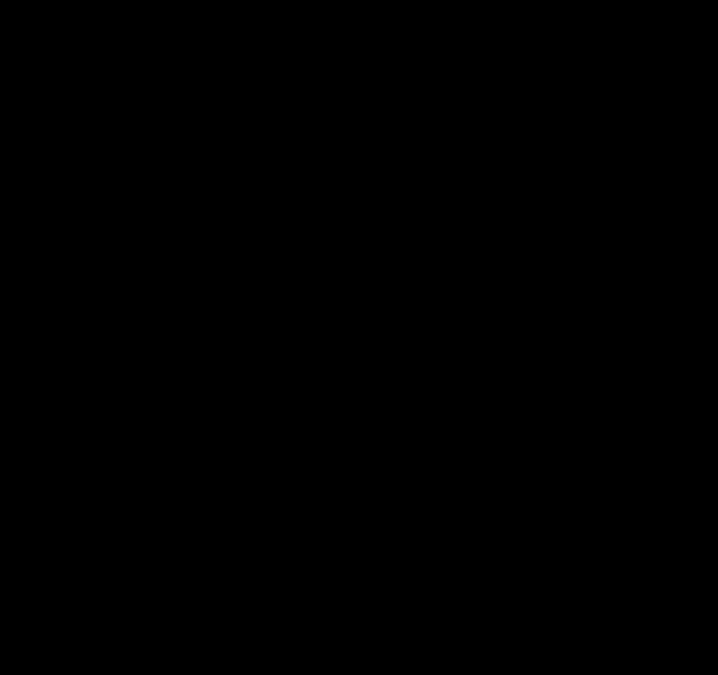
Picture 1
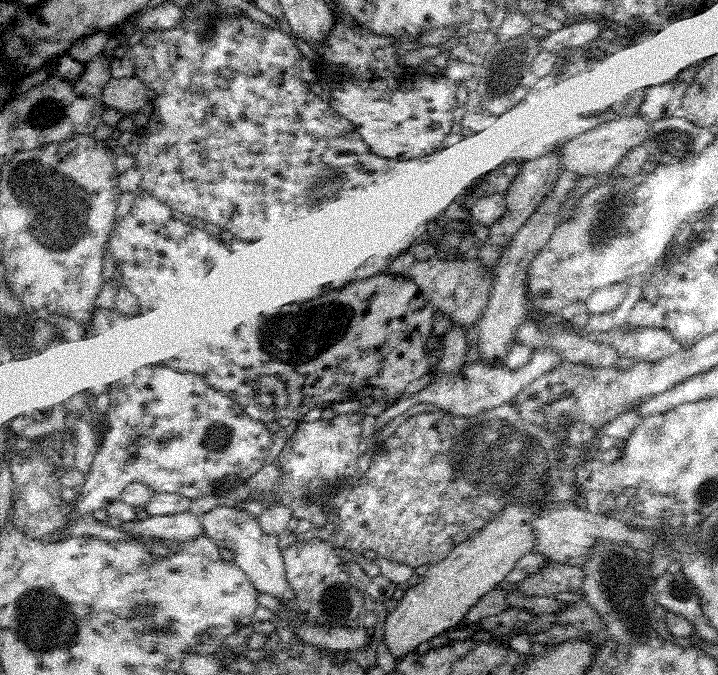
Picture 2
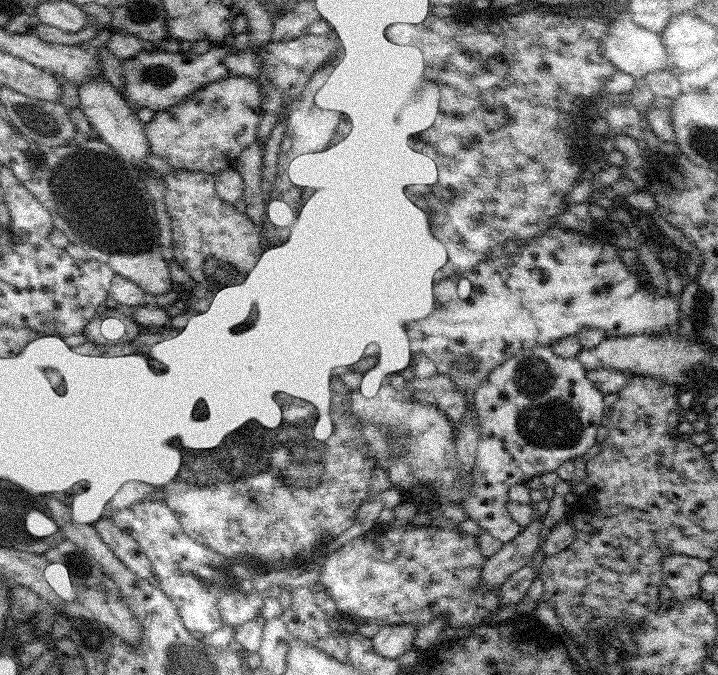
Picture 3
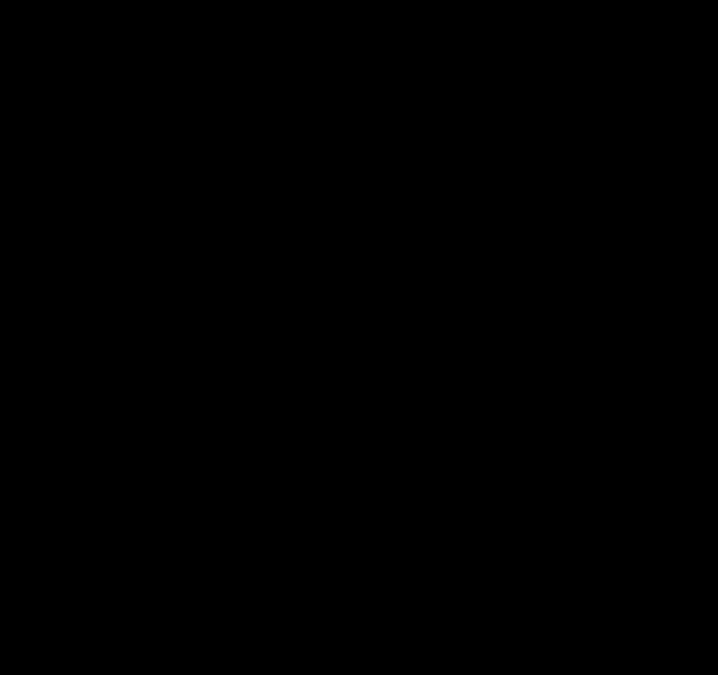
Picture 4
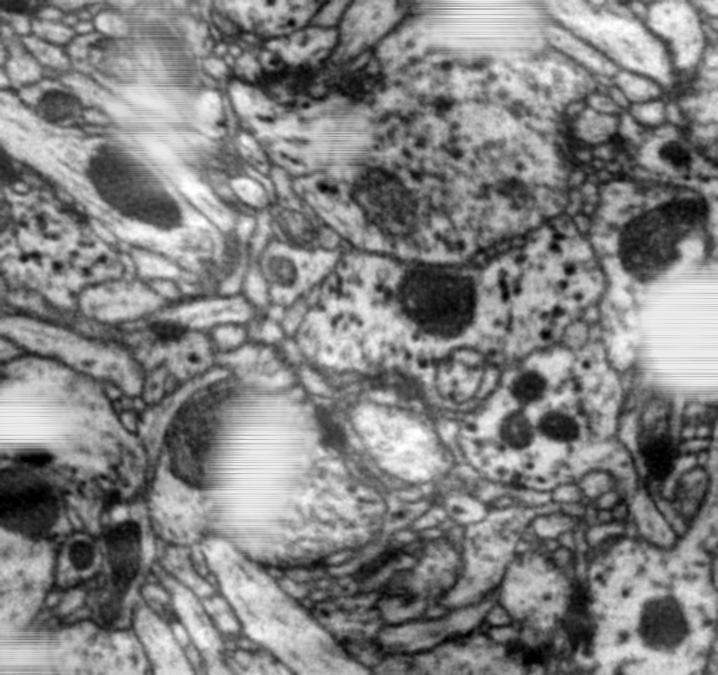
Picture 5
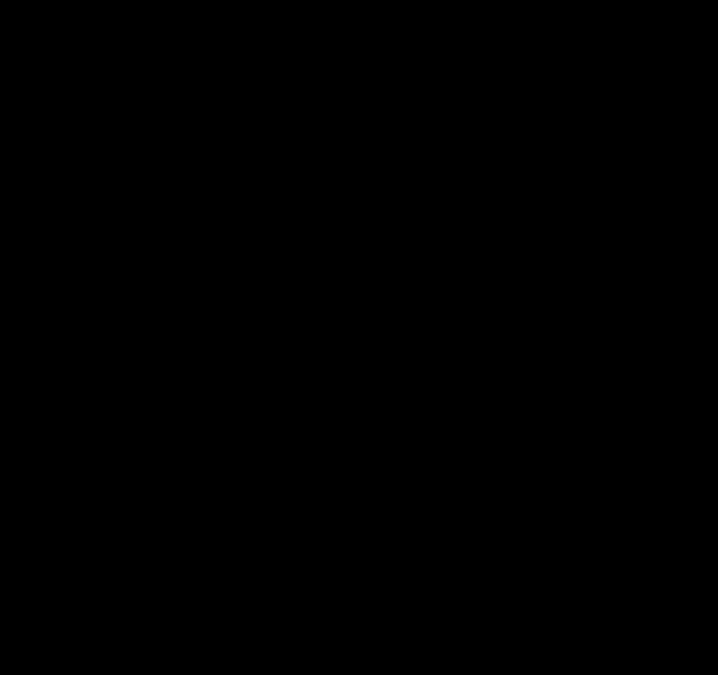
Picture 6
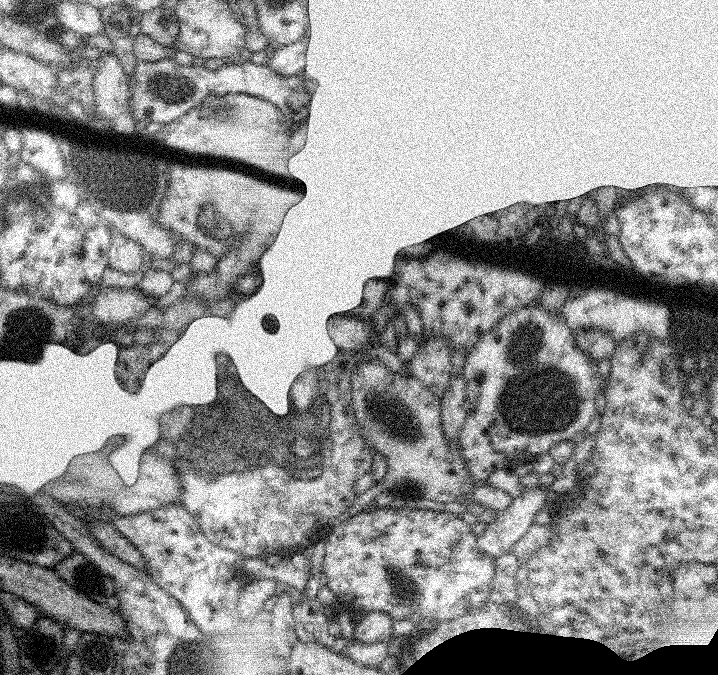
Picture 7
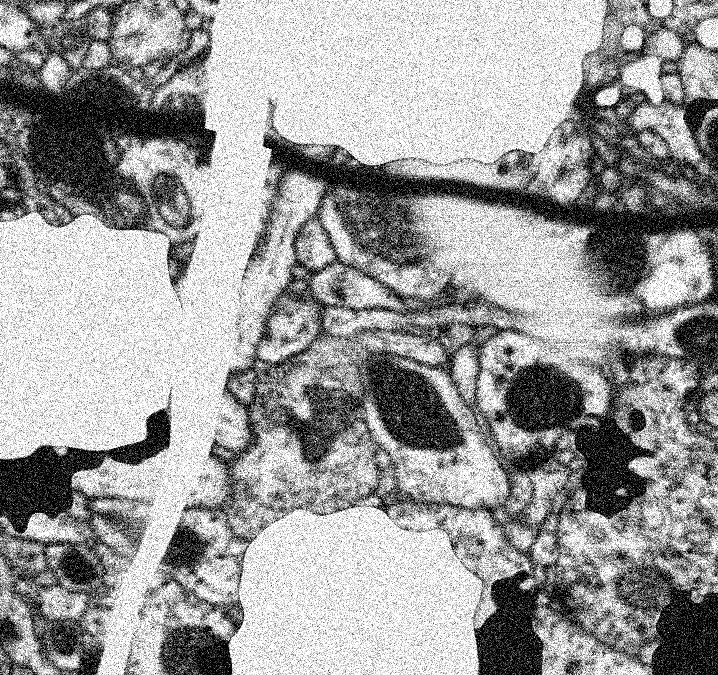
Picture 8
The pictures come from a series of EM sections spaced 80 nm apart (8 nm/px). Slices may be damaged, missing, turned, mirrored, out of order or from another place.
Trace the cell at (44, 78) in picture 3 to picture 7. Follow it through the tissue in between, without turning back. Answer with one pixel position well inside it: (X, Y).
(18, 71)

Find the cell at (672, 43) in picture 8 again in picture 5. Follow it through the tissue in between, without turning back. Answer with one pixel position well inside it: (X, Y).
(566, 41)

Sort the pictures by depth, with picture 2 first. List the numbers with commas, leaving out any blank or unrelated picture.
2, 5, 3, 7, 8

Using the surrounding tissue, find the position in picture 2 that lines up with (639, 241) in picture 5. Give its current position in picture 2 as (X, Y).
(70, 209)

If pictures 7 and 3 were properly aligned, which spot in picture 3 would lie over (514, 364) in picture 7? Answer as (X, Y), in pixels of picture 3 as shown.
(523, 389)

